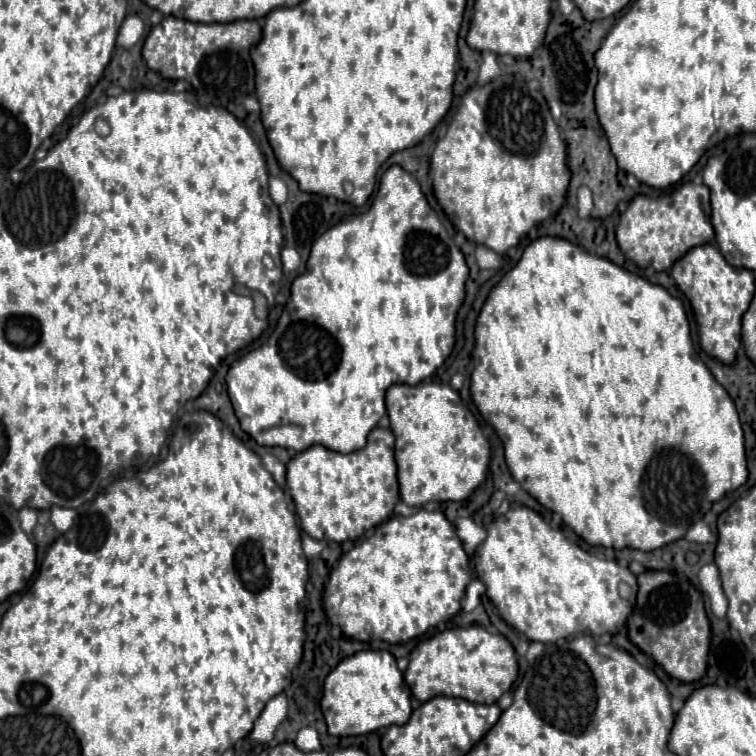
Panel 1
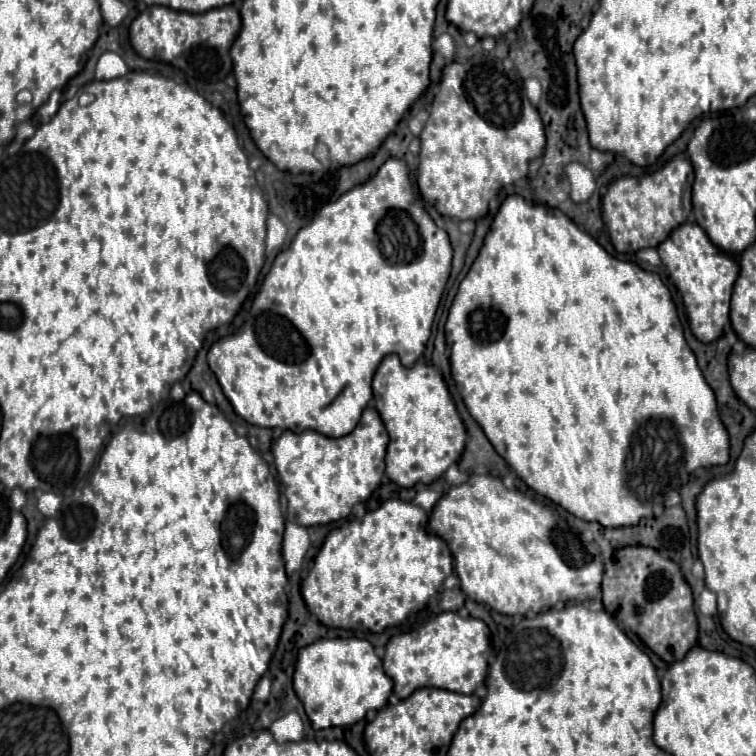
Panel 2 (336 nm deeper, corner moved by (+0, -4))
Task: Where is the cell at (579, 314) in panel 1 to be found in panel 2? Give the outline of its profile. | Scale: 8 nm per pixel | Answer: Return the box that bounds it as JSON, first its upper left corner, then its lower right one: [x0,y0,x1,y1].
[445,194,729,528]

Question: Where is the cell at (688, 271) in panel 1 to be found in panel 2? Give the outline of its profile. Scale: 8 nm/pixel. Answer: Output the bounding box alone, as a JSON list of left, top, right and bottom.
[657,222,739,342]

